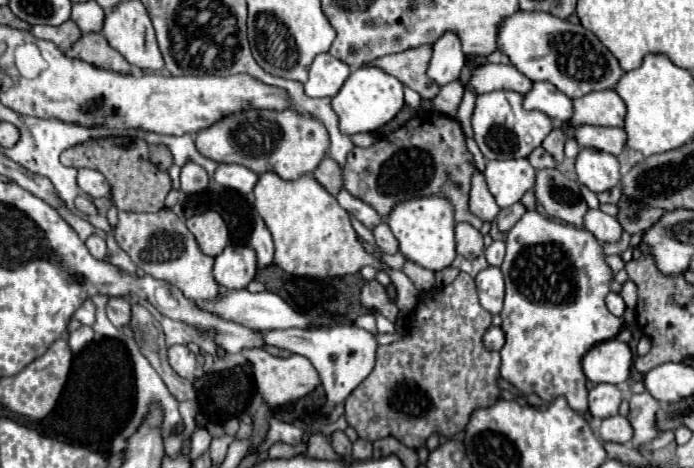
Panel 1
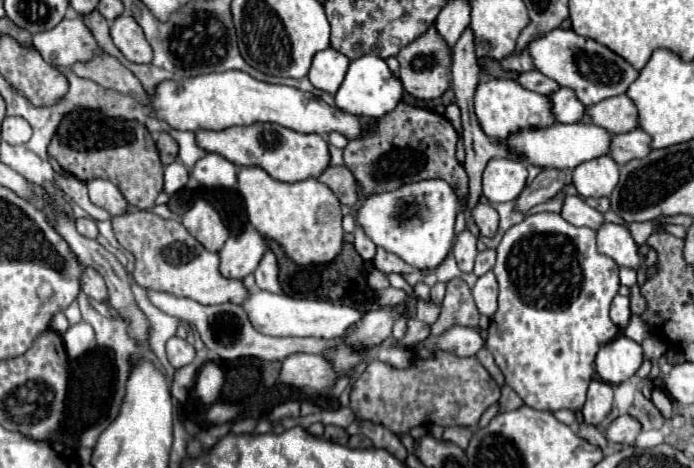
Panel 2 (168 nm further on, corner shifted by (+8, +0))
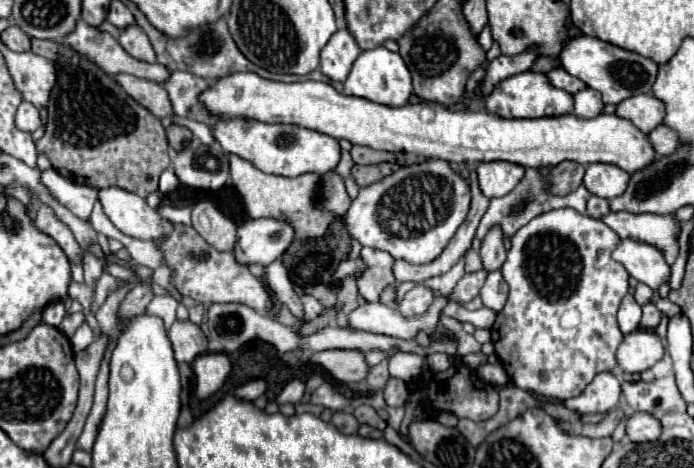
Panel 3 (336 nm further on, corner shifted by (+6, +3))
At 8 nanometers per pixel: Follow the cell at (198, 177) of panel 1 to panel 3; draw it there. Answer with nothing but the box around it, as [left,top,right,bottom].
[159,168,181,194]

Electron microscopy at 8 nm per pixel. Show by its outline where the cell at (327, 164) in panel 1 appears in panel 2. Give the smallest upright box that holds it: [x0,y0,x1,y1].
[319,167,359,207]

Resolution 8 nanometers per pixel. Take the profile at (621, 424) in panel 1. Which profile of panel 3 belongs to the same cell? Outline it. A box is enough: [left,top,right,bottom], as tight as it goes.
[627,412,661,442]

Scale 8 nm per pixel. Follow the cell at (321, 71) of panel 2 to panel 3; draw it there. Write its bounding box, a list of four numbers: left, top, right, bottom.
[319,28,361,82]

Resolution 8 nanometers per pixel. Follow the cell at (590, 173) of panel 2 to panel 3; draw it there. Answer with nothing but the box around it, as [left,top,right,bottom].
[583,164,629,200]

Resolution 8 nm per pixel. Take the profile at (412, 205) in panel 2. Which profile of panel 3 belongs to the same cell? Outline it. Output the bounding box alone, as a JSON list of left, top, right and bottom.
[343,160,469,264]

